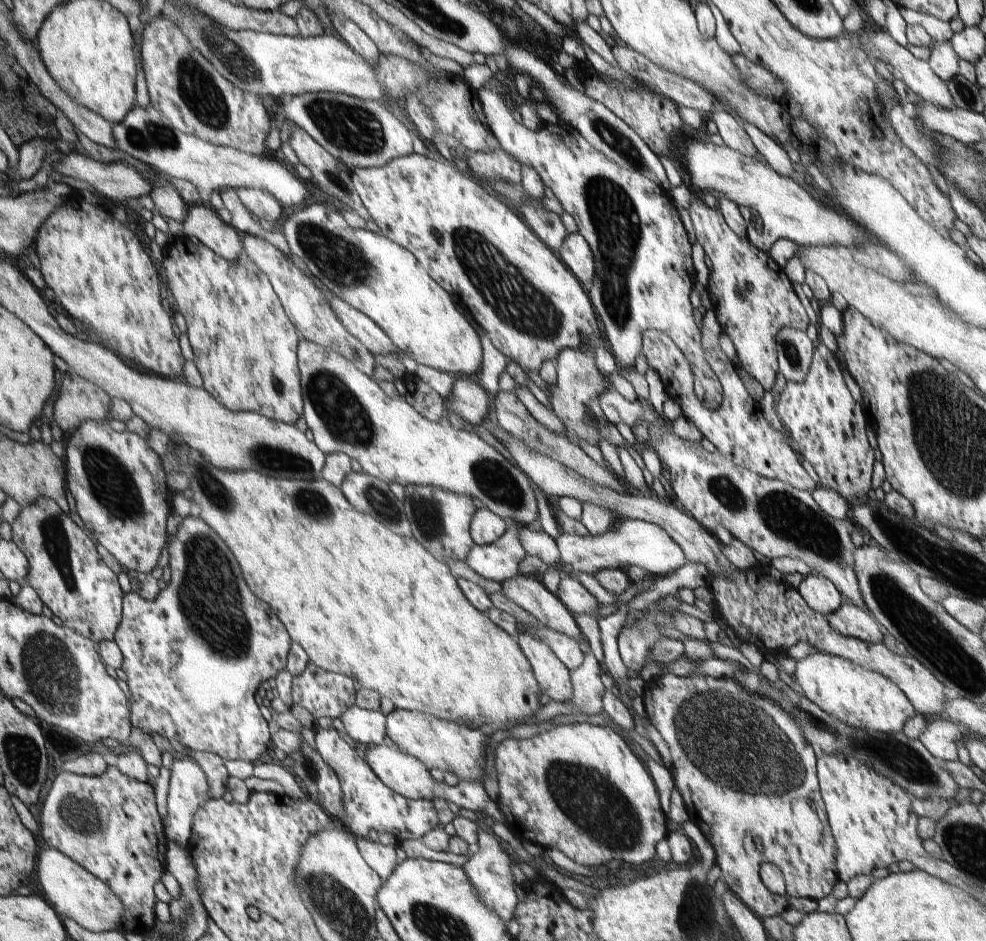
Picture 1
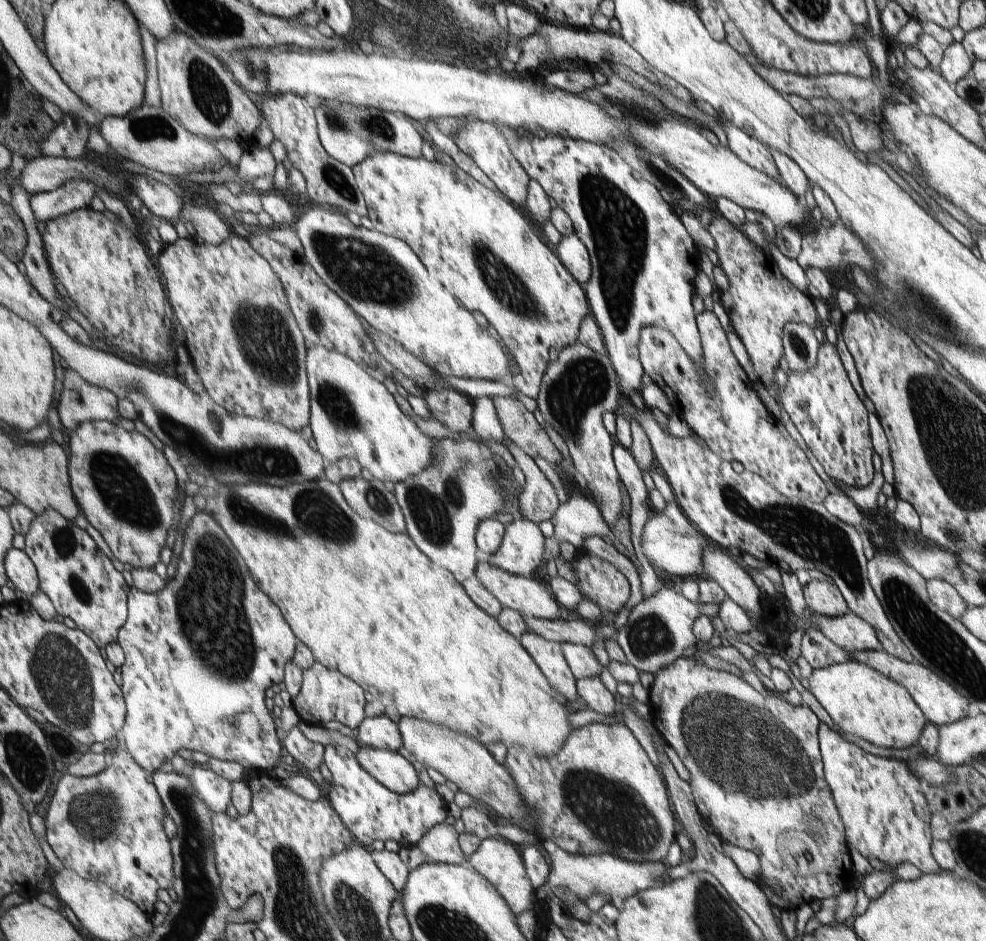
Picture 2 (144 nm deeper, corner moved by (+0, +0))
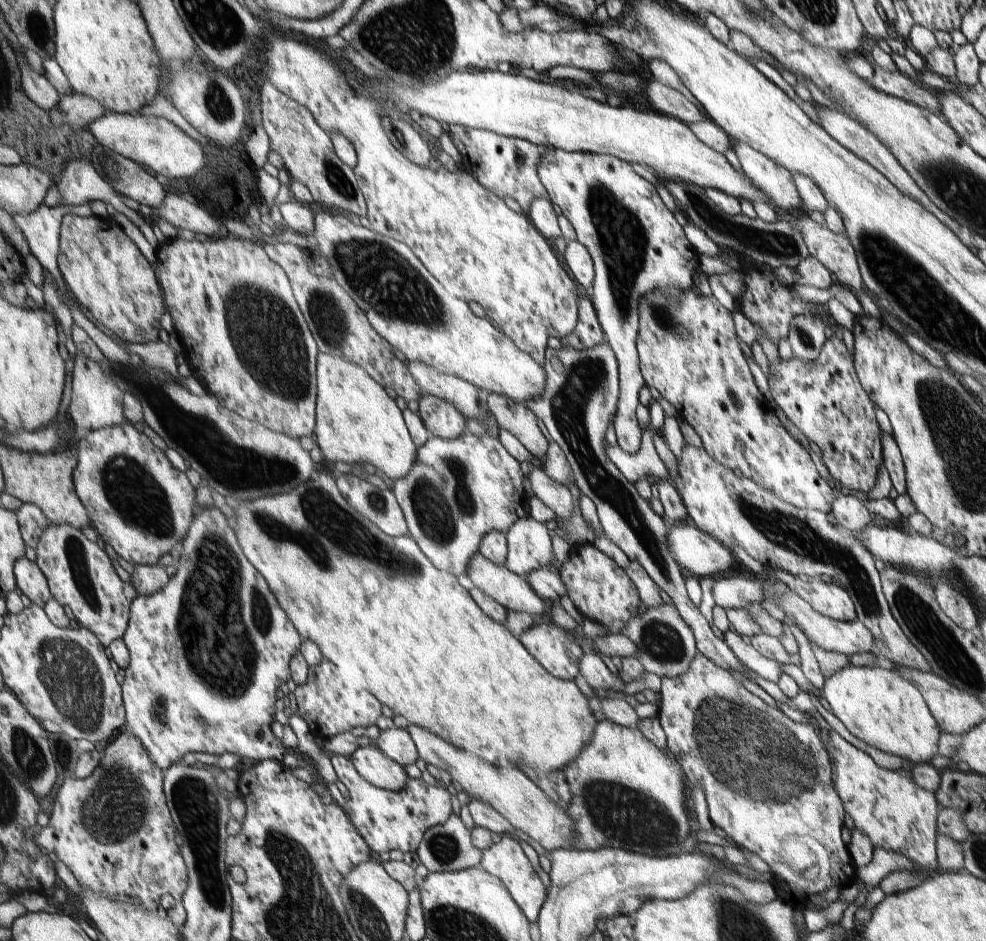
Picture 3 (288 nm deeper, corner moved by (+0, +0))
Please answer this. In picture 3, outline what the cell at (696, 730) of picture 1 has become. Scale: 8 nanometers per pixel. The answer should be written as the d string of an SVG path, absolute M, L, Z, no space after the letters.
M695 654L685 672L661 678L657 722L685 782L703 788L711 824L721 828L737 848L745 848L765 862L773 876L777 900L803 912L809 896L819 896L831 888L851 894L859 888L857 866L841 842L845 812L831 786L831 762L815 718L793 722L779 708L771 708L759 696L747 692L731 672L715 666L703 654Z

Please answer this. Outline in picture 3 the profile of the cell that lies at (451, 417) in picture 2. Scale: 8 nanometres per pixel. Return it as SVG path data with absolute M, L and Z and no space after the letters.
M423 394L417 402L417 414L423 420L427 432L439 438L453 440L467 432L467 418L449 400Z

